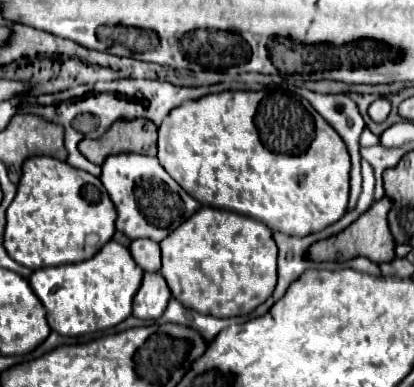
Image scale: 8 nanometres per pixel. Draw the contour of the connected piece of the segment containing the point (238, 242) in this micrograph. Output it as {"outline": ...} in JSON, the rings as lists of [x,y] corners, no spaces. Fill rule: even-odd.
{"outline":[[[202,207],[180,227],[176,227],[176,231],[172,231],[164,241],[160,241],[160,247],[162,247],[160,273],[164,275],[172,291],[172,297],[180,299],[184,307],[190,307],[198,313],[214,317],[232,317],[250,313],[254,307],[264,303],[276,287],[278,249],[272,239],[272,231],[252,217],[214,207]]]}

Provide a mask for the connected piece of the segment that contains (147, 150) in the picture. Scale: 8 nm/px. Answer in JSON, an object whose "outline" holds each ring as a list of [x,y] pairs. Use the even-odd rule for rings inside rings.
{"outline":[[[144,117],[114,121],[100,139],[82,139],[78,149],[96,165],[102,165],[108,155],[116,153],[156,155],[156,125]]]}

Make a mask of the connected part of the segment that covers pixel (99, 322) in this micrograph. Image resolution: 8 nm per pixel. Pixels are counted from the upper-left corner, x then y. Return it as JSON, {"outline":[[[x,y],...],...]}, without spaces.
{"outline":[[[112,239],[88,261],[34,271],[30,285],[46,309],[46,319],[52,331],[78,337],[114,327],[128,319],[132,315],[132,299],[142,283],[142,275],[144,271],[140,271],[130,251]]]}

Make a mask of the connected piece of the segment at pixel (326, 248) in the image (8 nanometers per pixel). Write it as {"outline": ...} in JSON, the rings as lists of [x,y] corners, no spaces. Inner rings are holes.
{"outline":[[[382,197],[380,201],[374,201],[372,207],[360,215],[350,227],[346,227],[342,233],[332,235],[328,239],[322,239],[310,247],[310,259],[312,261],[348,261],[356,255],[364,255],[376,263],[386,263],[394,257],[394,237],[388,227],[388,211],[392,207],[390,197]]]}

